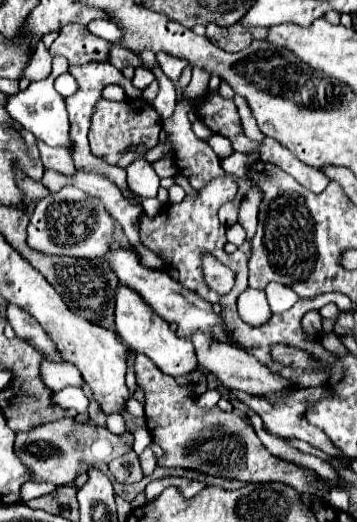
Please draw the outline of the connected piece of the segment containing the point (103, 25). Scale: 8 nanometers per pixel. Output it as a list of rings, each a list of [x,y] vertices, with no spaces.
[[[95,19],[87,25],[87,29],[90,33],[103,37],[103,39],[107,39],[111,43],[117,43],[119,37],[121,37],[121,31],[117,29],[117,25],[113,25],[107,19]]]

